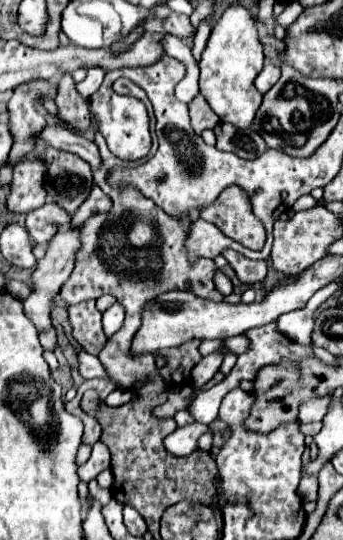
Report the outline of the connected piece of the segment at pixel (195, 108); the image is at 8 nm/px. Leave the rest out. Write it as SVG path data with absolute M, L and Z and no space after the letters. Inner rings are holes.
M198 93L194 97L194 101L188 105L190 109L190 119L192 119L192 127L194 131L200 135L204 129L214 129L220 123L220 117L212 113L210 105L206 105L206 99Z

